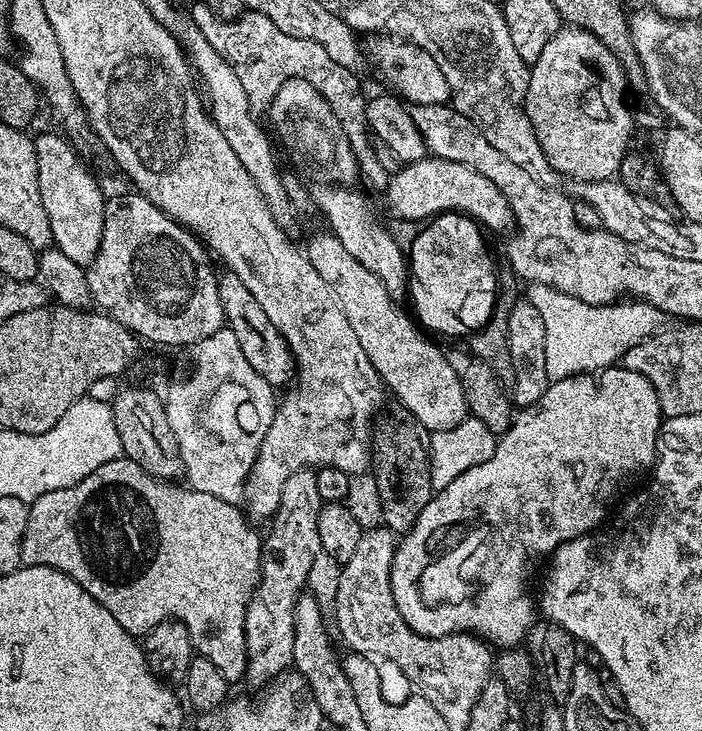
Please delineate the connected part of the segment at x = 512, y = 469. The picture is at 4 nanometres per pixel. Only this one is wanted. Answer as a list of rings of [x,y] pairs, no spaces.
[[[613,366],[595,372],[580,372],[577,376],[551,381],[546,394],[542,394],[542,398],[538,398],[534,406],[523,409],[513,419],[512,425],[497,439],[494,455],[487,462],[482,462],[482,466],[474,466],[474,470],[466,470],[466,474],[454,478],[450,486],[435,493],[426,510],[418,514],[412,528],[403,533],[402,539],[397,543],[390,570],[390,586],[394,606],[398,614],[402,614],[406,626],[410,626],[410,630],[423,636],[452,636],[455,632],[475,634],[479,639],[500,650],[515,649],[523,645],[524,635],[531,630],[532,623],[536,620],[536,612],[538,616],[537,605],[536,608],[532,605],[532,596],[528,593],[528,563],[538,559],[539,556],[551,557],[558,546],[579,536],[589,535],[603,525],[600,523],[603,522],[604,511],[608,508],[607,500],[619,490],[620,483],[627,476],[632,476],[643,468],[651,469],[655,465],[656,438],[660,434],[661,423],[662,413],[654,386],[650,386],[650,382],[642,378],[642,374],[629,368]]]

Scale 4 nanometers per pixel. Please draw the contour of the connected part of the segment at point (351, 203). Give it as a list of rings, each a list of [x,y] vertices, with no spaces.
[[[320,186],[324,188],[315,188],[313,187],[311,189],[311,193],[313,196],[314,202],[320,207],[321,213],[326,217],[326,224],[328,220],[327,227],[330,229],[333,236],[336,236],[338,238],[338,242],[342,242],[342,247],[346,249],[346,251],[353,256],[353,258],[356,259],[357,262],[362,262],[362,266],[366,266],[366,270],[370,270],[370,274],[374,274],[374,278],[378,278],[380,281],[384,283],[386,286],[386,290],[388,293],[394,297],[394,298],[400,298],[400,295],[403,294],[404,291],[407,290],[408,284],[410,288],[410,264],[409,261],[406,259],[406,252],[404,249],[404,252],[402,249],[400,249],[400,244],[398,241],[395,240],[394,237],[391,236],[390,233],[387,232],[386,229],[383,228],[382,225],[380,225],[380,216],[378,213],[376,213],[376,208],[374,205],[371,204],[370,201],[367,200],[364,196],[359,196],[356,192],[348,192],[352,190],[345,190],[343,187],[340,186]]]

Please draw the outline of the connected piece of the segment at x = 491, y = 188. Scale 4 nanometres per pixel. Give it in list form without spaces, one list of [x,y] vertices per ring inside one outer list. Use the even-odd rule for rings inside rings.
[[[437,158],[416,160],[399,170],[401,172],[388,184],[388,204],[402,219],[424,222],[442,212],[463,212],[489,233],[504,232],[513,227],[514,217],[507,198],[478,170]]]

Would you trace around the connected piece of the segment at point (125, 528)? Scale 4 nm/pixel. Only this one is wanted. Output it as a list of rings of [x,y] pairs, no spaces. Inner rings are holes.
[[[121,458],[98,466],[98,470],[94,470],[94,474],[82,478],[82,482],[78,482],[74,486],[66,486],[62,490],[51,490],[49,493],[42,494],[30,504],[28,509],[26,534],[22,538],[22,565],[30,568],[46,566],[74,578],[74,582],[78,582],[78,586],[82,586],[82,590],[86,590],[86,594],[90,594],[90,598],[94,598],[99,604],[106,606],[106,610],[110,610],[110,614],[114,614],[114,618],[118,618],[118,626],[122,626],[122,630],[126,630],[137,638],[142,638],[159,624],[168,621],[182,622],[189,634],[192,635],[193,649],[210,662],[214,662],[214,666],[218,666],[218,670],[222,670],[222,678],[226,678],[230,682],[236,682],[236,680],[240,682],[244,680],[244,671],[248,665],[246,606],[250,602],[250,598],[255,596],[256,587],[260,581],[262,536],[260,532],[258,534],[251,528],[253,525],[250,523],[249,517],[237,505],[226,502],[222,498],[214,498],[214,494],[197,492],[188,486],[179,488],[178,485],[179,483],[159,480],[157,476],[151,476],[149,472],[142,470],[142,466],[138,466],[138,462]]]

